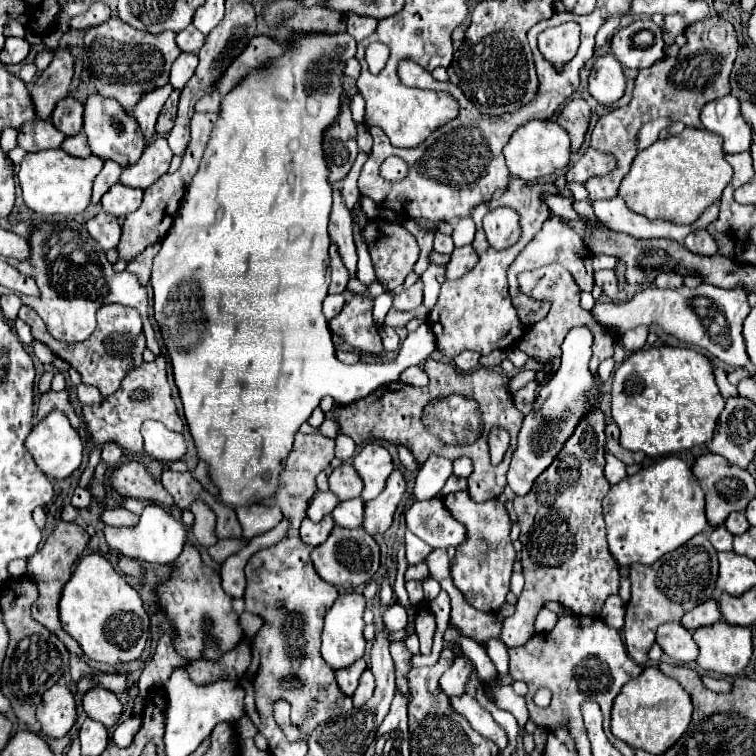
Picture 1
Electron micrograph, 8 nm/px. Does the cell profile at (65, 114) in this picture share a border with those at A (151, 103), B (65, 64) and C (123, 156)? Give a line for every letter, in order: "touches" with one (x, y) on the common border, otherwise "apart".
A: apart
B: touches (56, 105)
C: touches (83, 118)

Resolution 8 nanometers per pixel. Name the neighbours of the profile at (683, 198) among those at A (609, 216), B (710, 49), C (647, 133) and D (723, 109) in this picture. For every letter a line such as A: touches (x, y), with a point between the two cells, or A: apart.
A: touches (661, 218)
B: touches (624, 175)
C: touches (647, 147)
D: touches (716, 134)

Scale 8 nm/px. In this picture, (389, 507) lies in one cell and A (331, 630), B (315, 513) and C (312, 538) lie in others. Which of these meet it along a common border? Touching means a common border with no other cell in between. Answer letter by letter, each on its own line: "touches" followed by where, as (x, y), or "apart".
A: apart
B: apart
C: apart

